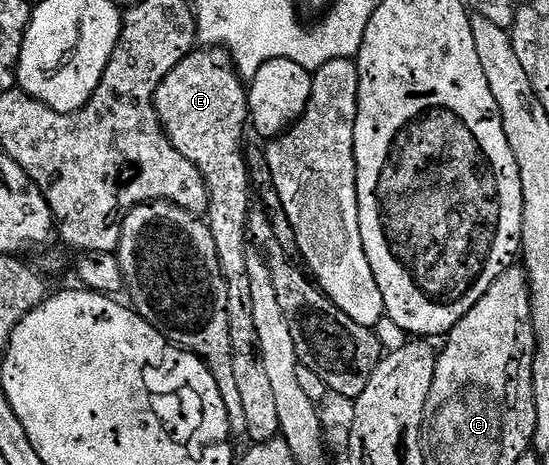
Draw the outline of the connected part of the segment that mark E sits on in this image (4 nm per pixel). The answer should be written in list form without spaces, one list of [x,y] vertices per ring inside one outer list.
[[[197,48],[193,53],[188,54],[187,57],[175,64],[175,68],[171,68],[171,72],[167,72],[167,76],[159,84],[159,88],[153,93],[153,107],[157,113],[157,119],[161,121],[161,127],[165,129],[165,134],[168,135],[173,147],[177,149],[180,154],[187,156],[187,160],[191,160],[191,164],[195,164],[195,168],[199,168],[199,172],[205,181],[205,187],[209,189],[209,208],[207,211],[207,221],[209,224],[209,231],[215,240],[215,248],[219,256],[219,268],[223,272],[223,280],[227,284],[227,320],[231,328],[231,348],[233,349],[233,359],[235,360],[235,381],[241,393],[241,403],[243,403],[243,413],[247,420],[247,438],[250,443],[256,444],[258,442],[270,442],[272,438],[280,435],[281,429],[279,428],[279,412],[275,405],[275,395],[271,388],[271,383],[267,376],[266,370],[263,369],[263,360],[259,352],[259,340],[255,336],[255,315],[253,309],[253,302],[251,301],[251,280],[247,277],[247,256],[250,254],[250,249],[247,246],[247,231],[249,228],[249,211],[251,209],[251,187],[249,185],[249,169],[245,163],[245,130],[247,134],[247,127],[250,125],[249,120],[249,91],[246,83],[243,81],[240,74],[237,73],[237,67],[233,64],[233,55],[227,50],[220,48]]]

